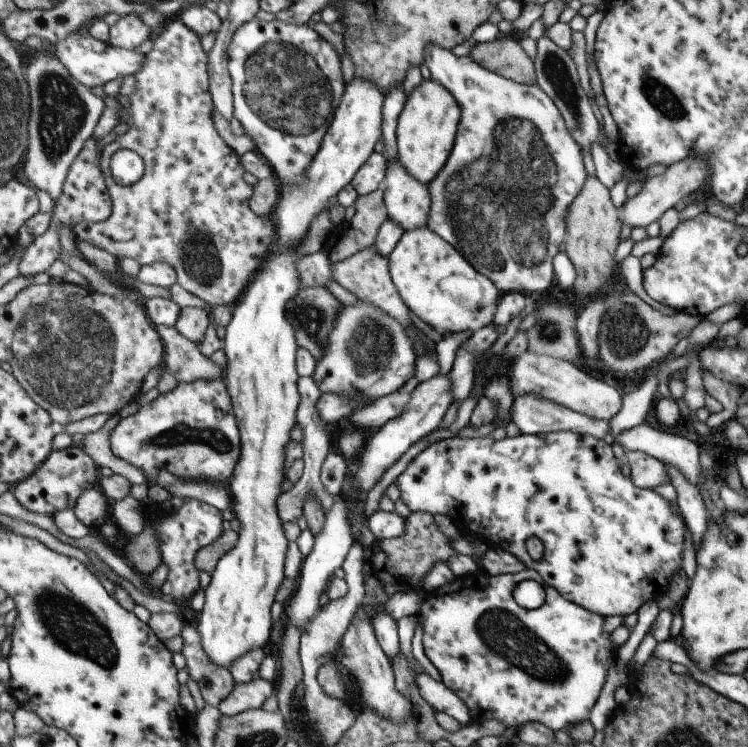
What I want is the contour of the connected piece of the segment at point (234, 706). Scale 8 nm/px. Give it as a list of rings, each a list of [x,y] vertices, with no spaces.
[[[261,677],[254,678],[251,682],[235,684],[230,697],[219,704],[219,710],[224,716],[235,716],[246,709],[260,709],[273,692],[273,684]]]

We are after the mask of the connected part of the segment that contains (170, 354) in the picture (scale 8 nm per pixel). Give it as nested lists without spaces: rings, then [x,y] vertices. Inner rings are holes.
[[[158,326],[166,347],[166,369],[177,376],[179,382],[195,382],[219,380],[225,372],[211,360],[207,360],[197,345],[185,338],[176,326]]]

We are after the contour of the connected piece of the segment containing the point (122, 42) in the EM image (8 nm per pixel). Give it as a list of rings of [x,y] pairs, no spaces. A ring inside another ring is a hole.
[[[129,14],[121,17],[114,25],[110,26],[111,34],[109,43],[113,46],[135,50],[145,40],[153,38],[156,33],[151,26],[141,20],[139,14]]]

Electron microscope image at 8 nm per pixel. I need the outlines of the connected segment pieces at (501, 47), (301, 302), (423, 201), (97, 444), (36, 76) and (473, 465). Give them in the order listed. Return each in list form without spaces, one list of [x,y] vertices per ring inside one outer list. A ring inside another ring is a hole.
[[[502,34],[493,42],[476,42],[469,56],[487,70],[497,72],[520,83],[535,84],[535,61],[521,48],[520,37]]]
[[[303,286],[299,294],[287,306],[287,320],[295,327],[300,348],[309,350],[318,361],[325,356],[325,350],[330,342],[329,338],[335,328],[335,320],[341,308],[343,308],[343,303],[323,286]]]
[[[398,155],[387,168],[383,189],[389,220],[399,224],[405,233],[427,226],[431,212],[428,186],[411,176],[407,168],[403,168]]]
[[[119,413],[111,416],[101,429],[96,433],[85,435],[81,446],[83,450],[95,459],[99,468],[109,467],[115,474],[120,474],[127,478],[131,485],[143,484],[144,481],[151,479],[147,474],[143,474],[141,468],[125,462],[122,458],[115,456],[110,447],[109,434],[113,434],[113,430],[117,428],[117,424],[121,422]]]
[[[39,52],[27,66],[31,78],[31,138],[24,174],[39,190],[49,192],[53,200],[62,197],[71,165],[103,116],[106,102],[67,70],[53,52]]]
[[[557,431],[543,434],[523,434],[513,438],[505,437],[495,440],[493,436],[477,438],[451,437],[433,443],[418,454],[406,469],[396,478],[397,486],[401,490],[401,499],[413,513],[429,513],[435,517],[440,515],[449,516],[460,527],[463,535],[468,538],[478,538],[487,544],[489,549],[508,550],[515,554],[518,560],[523,562],[527,569],[535,569],[542,574],[545,582],[555,586],[555,590],[571,602],[582,606],[593,614],[607,616],[629,616],[651,600],[660,600],[670,592],[671,580],[681,568],[681,552],[683,552],[683,521],[675,510],[676,502],[669,502],[659,491],[653,489],[639,488],[632,479],[629,480],[613,454],[610,441],[599,439],[591,435],[581,435],[575,431]],[[538,538],[544,545],[544,554],[539,560],[533,560],[527,552],[527,540]]]

